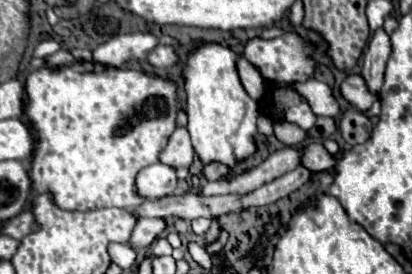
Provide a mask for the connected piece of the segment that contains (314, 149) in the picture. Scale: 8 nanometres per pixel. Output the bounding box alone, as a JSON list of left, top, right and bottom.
[302,142,336,172]

